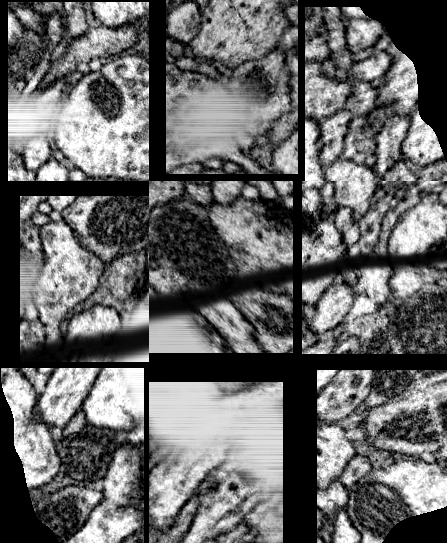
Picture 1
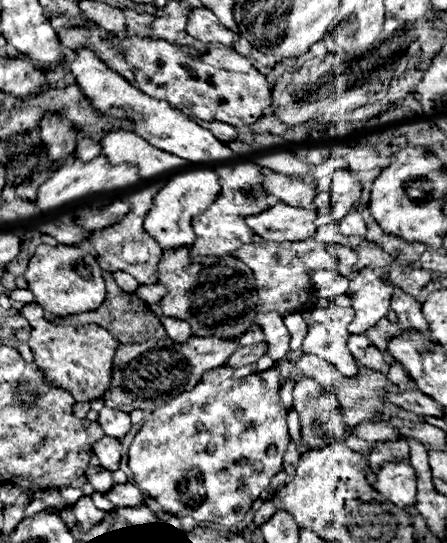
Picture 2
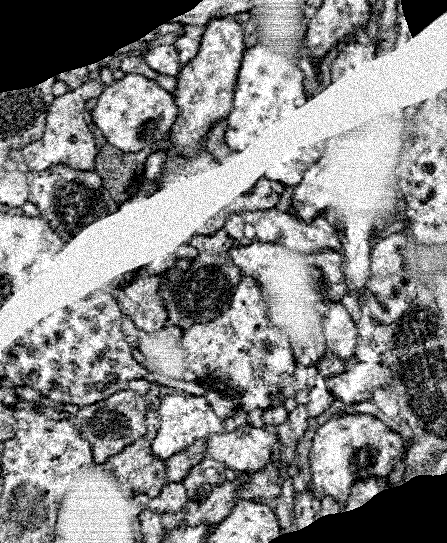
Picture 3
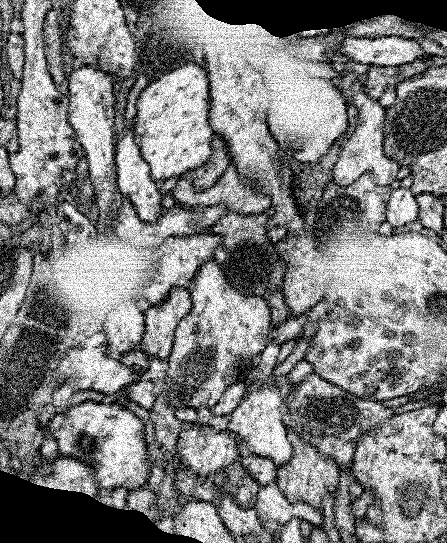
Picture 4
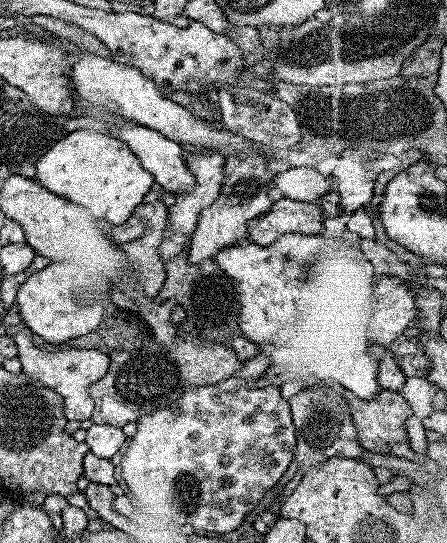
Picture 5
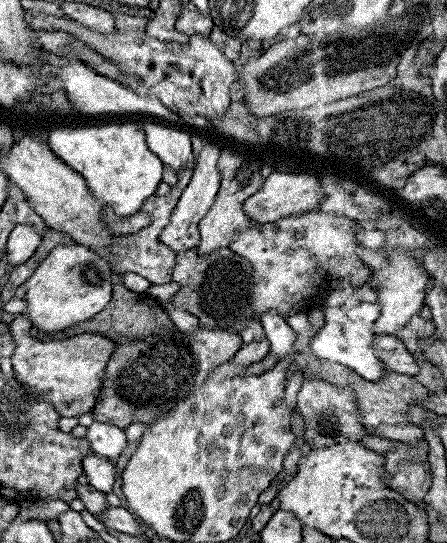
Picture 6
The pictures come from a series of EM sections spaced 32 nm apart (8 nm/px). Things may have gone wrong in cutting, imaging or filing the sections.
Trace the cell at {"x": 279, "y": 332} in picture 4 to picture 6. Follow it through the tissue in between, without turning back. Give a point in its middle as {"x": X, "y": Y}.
{"x": 252, "y": 353}

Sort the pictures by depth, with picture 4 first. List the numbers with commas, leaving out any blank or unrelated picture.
4, 5, 3, 1, 6, 2

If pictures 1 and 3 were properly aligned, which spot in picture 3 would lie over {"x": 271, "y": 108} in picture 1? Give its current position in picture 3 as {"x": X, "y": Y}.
{"x": 131, "y": 421}

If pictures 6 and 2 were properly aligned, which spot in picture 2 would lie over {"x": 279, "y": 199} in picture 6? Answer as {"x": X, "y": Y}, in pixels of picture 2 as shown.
{"x": 285, "y": 225}

